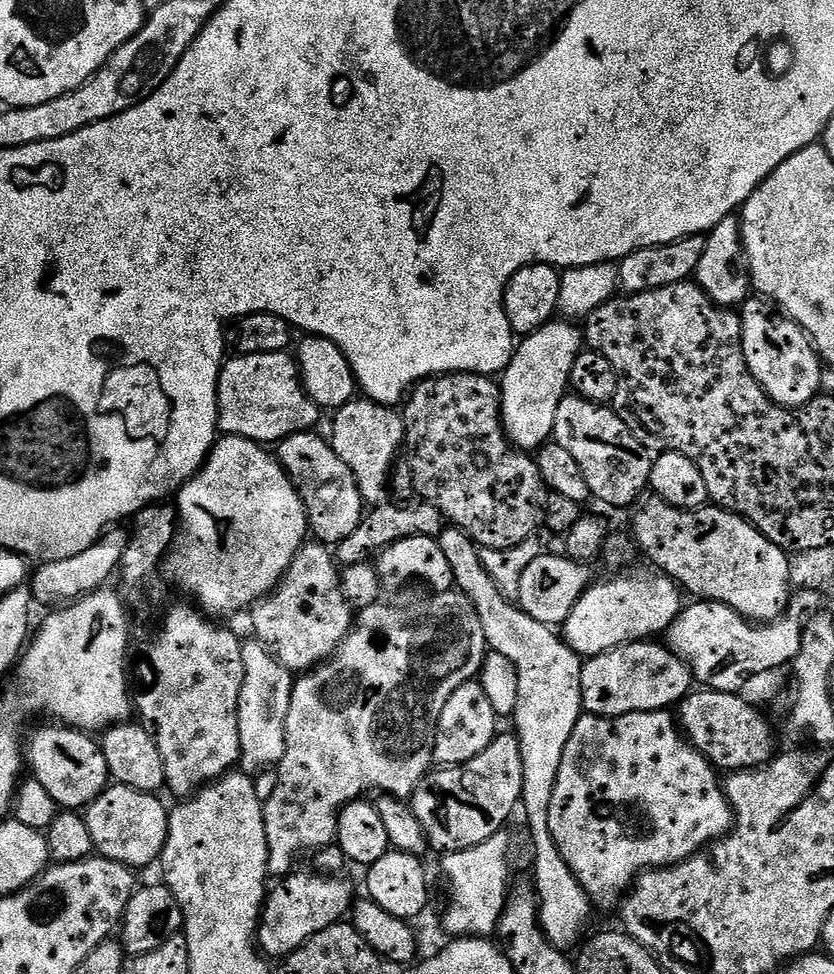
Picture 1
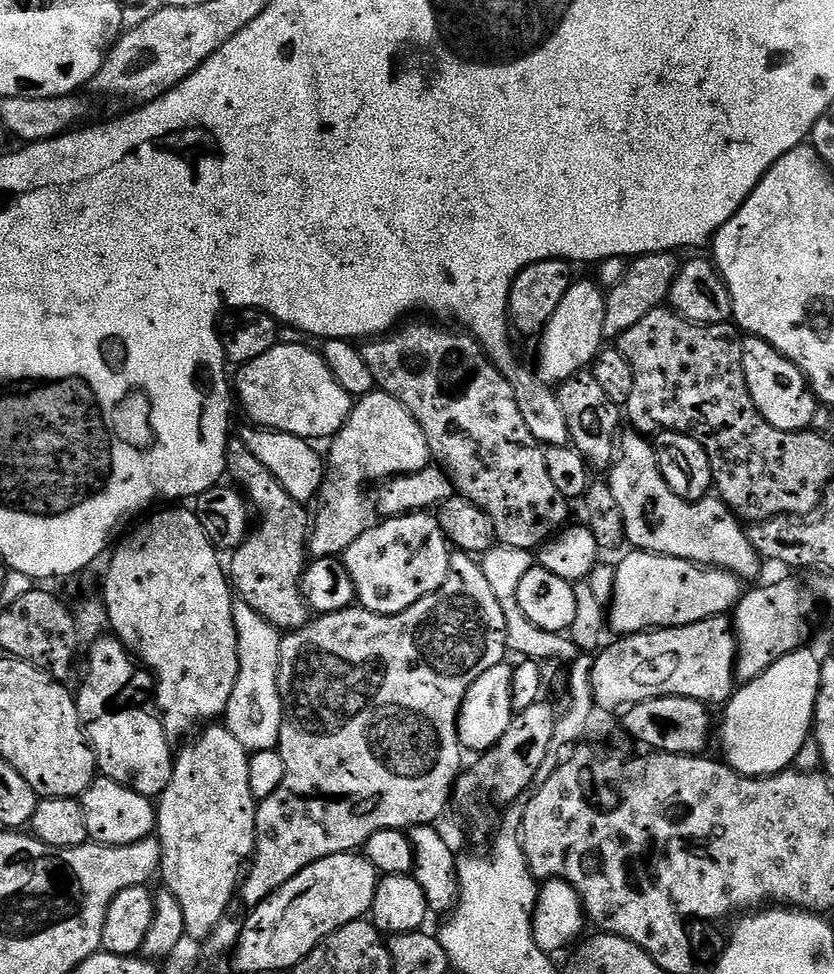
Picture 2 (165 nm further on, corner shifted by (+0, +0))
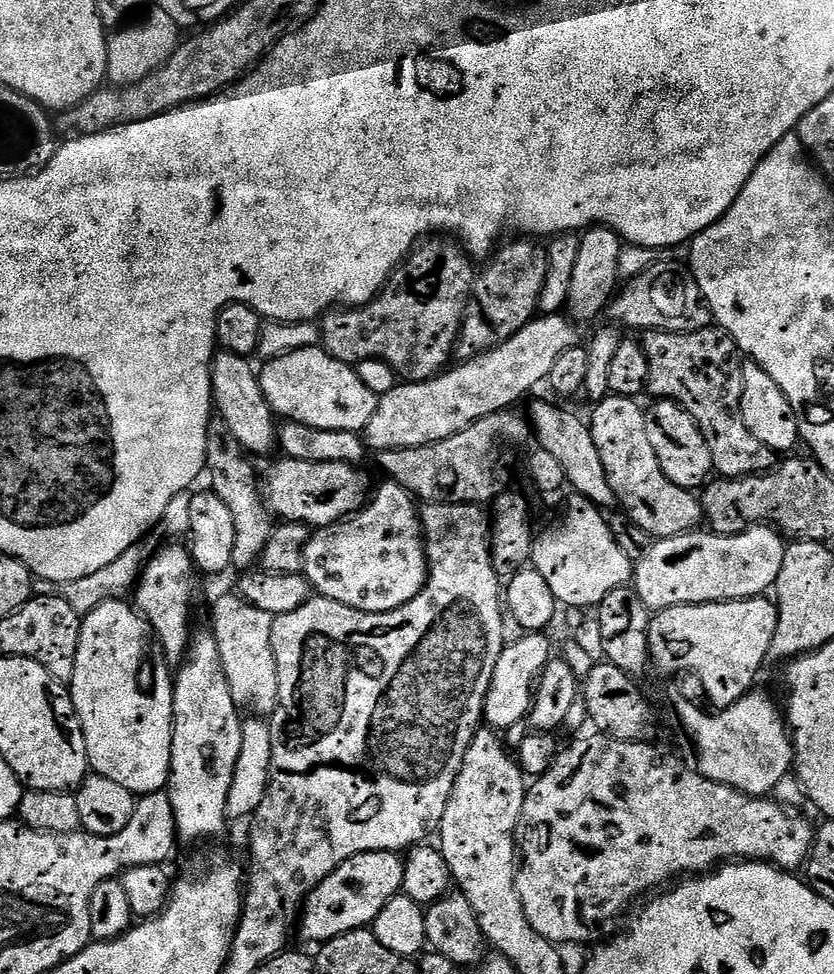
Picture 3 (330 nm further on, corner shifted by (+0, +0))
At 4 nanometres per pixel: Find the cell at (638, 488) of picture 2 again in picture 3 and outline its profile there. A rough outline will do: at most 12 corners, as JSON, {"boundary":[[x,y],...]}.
{"boundary":[[610,394],[590,427],[623,515],[651,536],[701,523],[666,478],[645,409]]}

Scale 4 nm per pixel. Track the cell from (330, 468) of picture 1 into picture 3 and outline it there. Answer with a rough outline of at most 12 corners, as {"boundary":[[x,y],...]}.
{"boundary":[[217,351],[212,403],[245,452],[277,447],[278,424],[247,356]]}

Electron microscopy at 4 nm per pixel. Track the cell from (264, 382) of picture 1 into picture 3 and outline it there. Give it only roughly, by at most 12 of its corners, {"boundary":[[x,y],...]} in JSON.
{"boundary":[[323,347],[259,369],[281,421],[363,433],[377,397]]}

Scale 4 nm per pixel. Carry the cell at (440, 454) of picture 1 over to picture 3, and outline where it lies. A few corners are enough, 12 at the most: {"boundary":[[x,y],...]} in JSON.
{"boundary":[[436,234],[380,295],[319,321],[338,362],[405,381],[449,367],[473,257]]}

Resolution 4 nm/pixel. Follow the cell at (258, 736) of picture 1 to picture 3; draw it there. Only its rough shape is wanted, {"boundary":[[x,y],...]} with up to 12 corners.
{"boundary":[[220,596],[210,631],[236,707],[278,702],[274,617]]}

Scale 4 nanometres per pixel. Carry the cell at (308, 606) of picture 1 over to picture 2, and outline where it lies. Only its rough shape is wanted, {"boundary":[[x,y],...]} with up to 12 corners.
{"boundary":[[228,441],[254,527],[231,553],[235,595],[281,633],[310,620],[300,582],[310,512]]}

